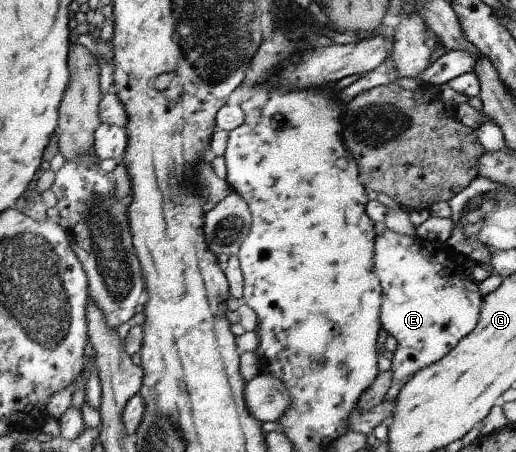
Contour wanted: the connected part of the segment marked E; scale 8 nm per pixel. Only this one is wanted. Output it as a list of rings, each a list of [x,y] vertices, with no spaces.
[[[387,228],[375,234],[371,271],[381,287],[379,323],[396,341],[390,360],[391,385],[383,401],[395,399],[411,375],[447,355],[475,327],[482,297],[476,284],[463,275],[462,261],[446,243],[399,235]]]

